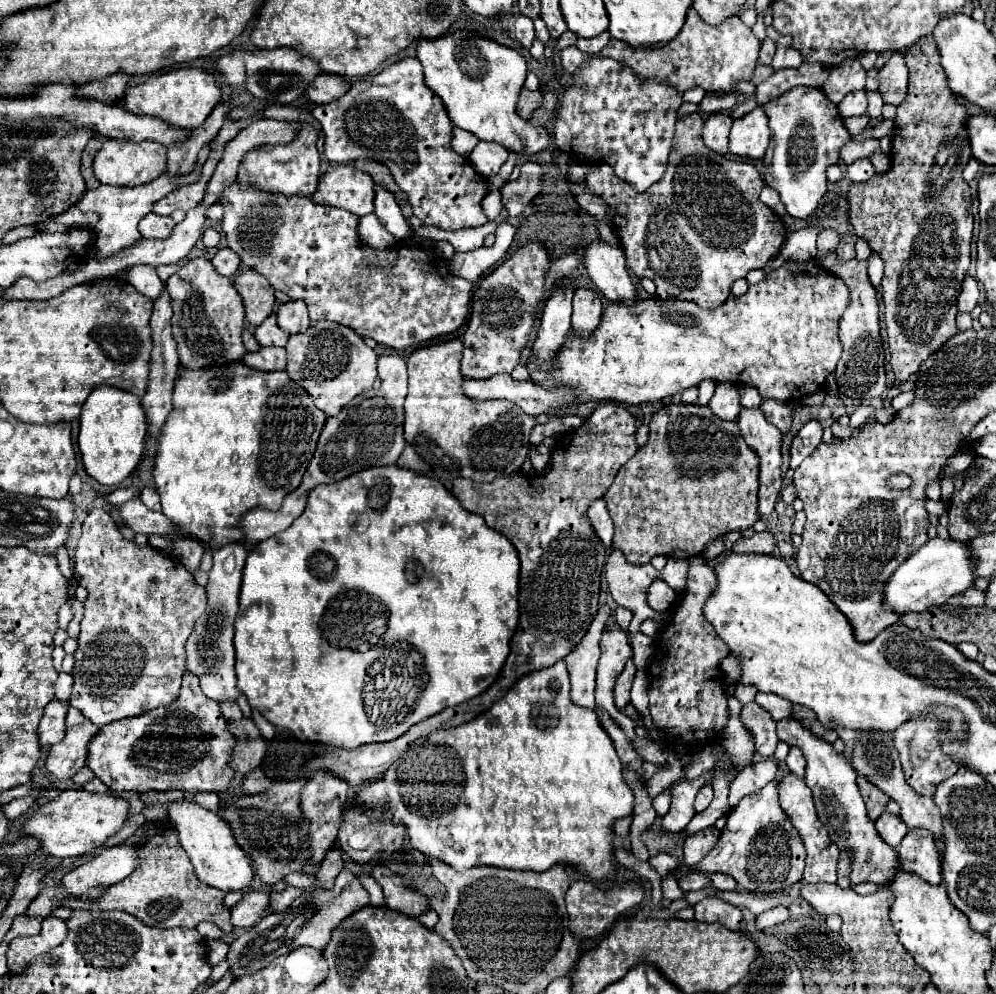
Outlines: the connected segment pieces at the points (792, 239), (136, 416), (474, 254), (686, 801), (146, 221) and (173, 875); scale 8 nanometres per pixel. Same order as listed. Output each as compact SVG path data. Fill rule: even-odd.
M811 227L811 229L801 229L795 233L787 235L787 241L781 249L783 259L795 259L795 261L807 261L813 257L805 257L805 255L813 255L815 249L815 239L817 239L819 229Z
M99 385L91 391L91 397L87 397L79 421L79 451L85 471L101 485L117 487L133 473L143 457L147 421L141 409L141 399L123 389Z
M501 223L495 235L497 235L497 241L491 247L479 247L467 253L455 253L447 261L449 273L467 281L477 281L479 277L483 277L483 273L495 267L507 253L515 235L515 227L511 223Z
M703 773L695 781L683 781L673 787L669 813L662 817L661 821L663 831L681 831L693 819L695 815L693 801L697 797L697 791L711 779L713 779L713 773Z
M149 213L139 221L139 233L145 239L167 239L173 227L175 227L175 221L171 217L161 217L155 213Z
M165 829L163 833L159 833L159 837L151 839L151 845L147 845L147 849L143 849L143 865L139 865L139 869L135 869L131 877L125 877L121 883L111 885L101 899L83 901L71 897L65 900L63 907L94 911L95 906L100 911L127 911L139 917L143 923L159 927L195 929L201 921L211 921L225 933L231 933L233 931L231 909L225 907L223 899L225 899L223 891L211 889L211 885L205 885L203 881L197 879L191 859L179 845L175 831Z

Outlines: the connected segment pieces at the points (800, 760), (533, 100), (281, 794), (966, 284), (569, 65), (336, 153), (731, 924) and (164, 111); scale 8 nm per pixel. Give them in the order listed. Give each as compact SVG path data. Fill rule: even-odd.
M791 747L785 763L787 763L787 767L789 767L791 773L795 773L797 777L803 777L803 773L805 773L805 757L803 757L803 753L801 753L799 747Z
M521 89L519 93L519 101L517 101L517 115L527 119L531 117L531 113L535 111L535 107L539 107L543 103L541 91L529 91L529 89Z
M307 777L275 781L267 791L239 797L223 811L223 819L229 823L237 845L247 853L257 877L267 885L275 885L289 873L301 871L311 859L309 821L301 811L301 789L305 783Z
M967 275L965 281L963 281L963 291L959 295L959 303L957 303L959 313L965 313L965 311L971 313L975 309L975 305L977 305L977 299L979 299L977 281L971 275Z
M567 47L561 51L561 63L565 67L567 73L575 73L583 67L583 63L587 61L587 53L581 53L577 47Z
M405 57L367 81L357 81L349 91L323 105L315 105L311 115L321 123L325 133L325 157L331 163L351 163L357 159L373 159L389 167L397 185L407 193L407 199L413 207L413 215L421 219L423 225L433 225L443 231L457 231L467 227L481 227L489 219L483 213L481 201L489 191L489 183L483 175L475 171L471 161L459 155L451 147L453 123L447 115L447 109L423 81L423 67L415 57Z
M707 895L703 901L695 905L695 919L705 923L721 923L735 931L745 929L741 909L719 899L717 895Z
M177 69L163 75L153 75L149 79L143 79L139 85L131 87L123 97L123 105L129 113L157 117L181 129L195 129L197 125L201 125L219 101L221 91L215 85L213 75L201 69Z

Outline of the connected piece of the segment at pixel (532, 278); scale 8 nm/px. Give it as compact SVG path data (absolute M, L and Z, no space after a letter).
M531 241L525 247L519 247L509 259L505 259L495 271L491 271L487 277L483 277L473 293L471 301L471 317L467 323L467 329L463 333L463 359L461 359L461 373L467 379L489 379L497 373L509 375L521 359L521 351L527 347L529 333L535 327L537 311L543 303L543 293L545 293L545 279L547 271L551 269L551 257L549 251L539 243Z

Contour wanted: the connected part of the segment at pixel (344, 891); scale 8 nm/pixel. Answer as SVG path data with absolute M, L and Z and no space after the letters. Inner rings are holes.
M341 871L339 877L335 879L333 889L319 887L311 893L303 893L289 905L287 911L267 915L251 929L247 929L235 943L231 943L227 955L229 965L235 971L235 977L241 977L245 973L253 973L261 967L267 967L275 957L291 953L295 947L301 945L309 945L323 951L335 927L341 921L345 921L349 915L353 915L357 909L363 909L367 905L369 905L369 893L361 887L361 883L355 877L347 877L347 871Z

